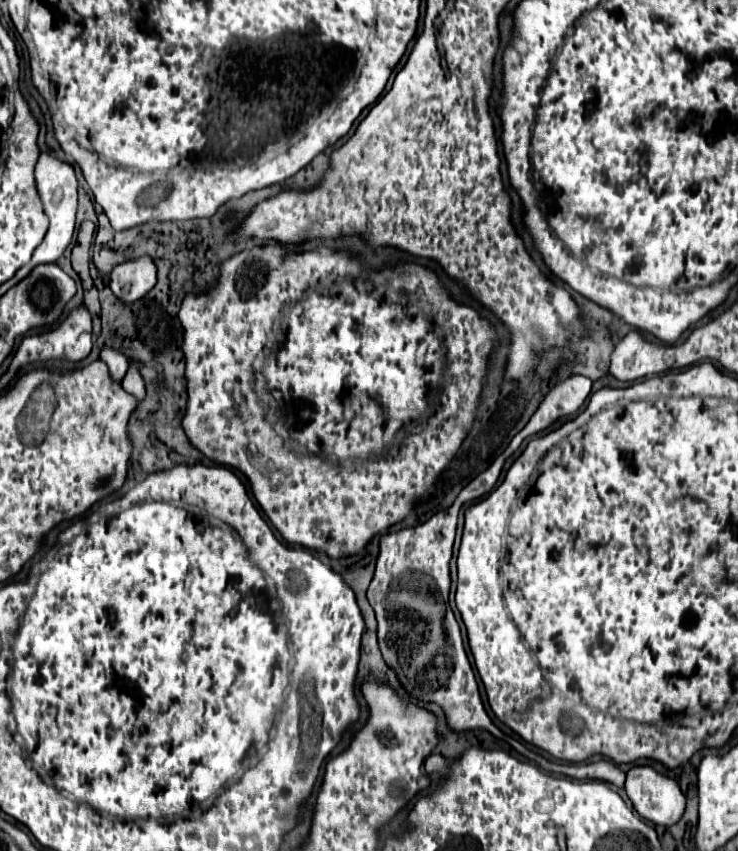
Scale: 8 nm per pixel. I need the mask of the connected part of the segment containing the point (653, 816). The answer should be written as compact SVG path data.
M635 765L635 767L631 767L627 771L625 791L627 791L627 797L631 799L635 811L641 817L645 817L645 819L649 819L649 821L653 821L657 825L669 827L673 823L677 823L681 819L683 811L685 811L685 795L681 793L677 781L663 775L663 773L659 773L651 765Z

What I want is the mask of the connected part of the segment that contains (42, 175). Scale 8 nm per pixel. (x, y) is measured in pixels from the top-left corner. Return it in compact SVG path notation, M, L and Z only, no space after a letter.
M41 153L35 165L35 183L37 183L41 203L43 203L43 211L49 217L49 229L47 229L43 243L33 253L31 267L41 265L41 263L55 263L63 255L63 251L67 249L73 237L75 211L77 211L77 179L75 179L75 171L71 165L51 157L49 153Z

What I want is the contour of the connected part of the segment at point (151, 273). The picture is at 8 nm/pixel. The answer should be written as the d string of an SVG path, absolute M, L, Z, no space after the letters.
M149 257L123 263L111 271L111 291L113 295L129 305L137 299L143 299L155 285L155 265Z

